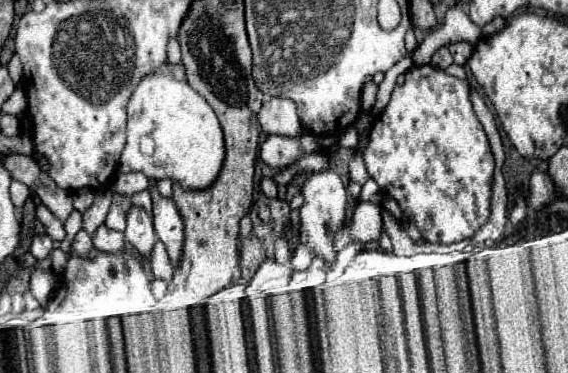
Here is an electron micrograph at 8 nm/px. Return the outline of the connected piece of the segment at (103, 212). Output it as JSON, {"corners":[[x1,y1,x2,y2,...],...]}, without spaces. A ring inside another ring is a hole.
{"corners":[[109,189,97,193,93,205,83,213,83,229,93,235,97,231,99,225,105,223,105,217,107,217,107,211,111,207,111,201,113,201,113,193]]}

